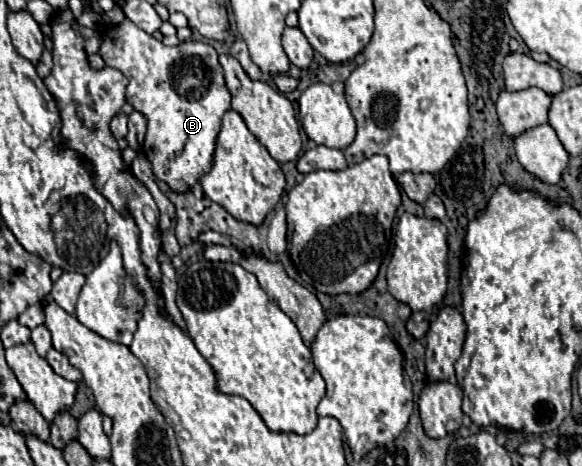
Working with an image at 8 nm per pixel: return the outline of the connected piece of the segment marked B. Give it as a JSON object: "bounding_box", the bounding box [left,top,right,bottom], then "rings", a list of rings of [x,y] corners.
{"bounding_box":[98,18,230,192],"rings":[[[128,18],[120,24],[106,26],[100,36],[102,38],[98,54],[102,56],[106,66],[120,70],[128,78],[126,102],[146,118],[146,138],[142,144],[142,152],[152,164],[154,178],[166,182],[174,192],[188,192],[196,182],[200,182],[206,172],[210,172],[222,116],[230,110],[230,92],[224,84],[224,74],[218,64],[216,50],[210,44],[194,40],[180,44],[176,36],[164,36],[164,46],[160,40],[140,30]]]}

